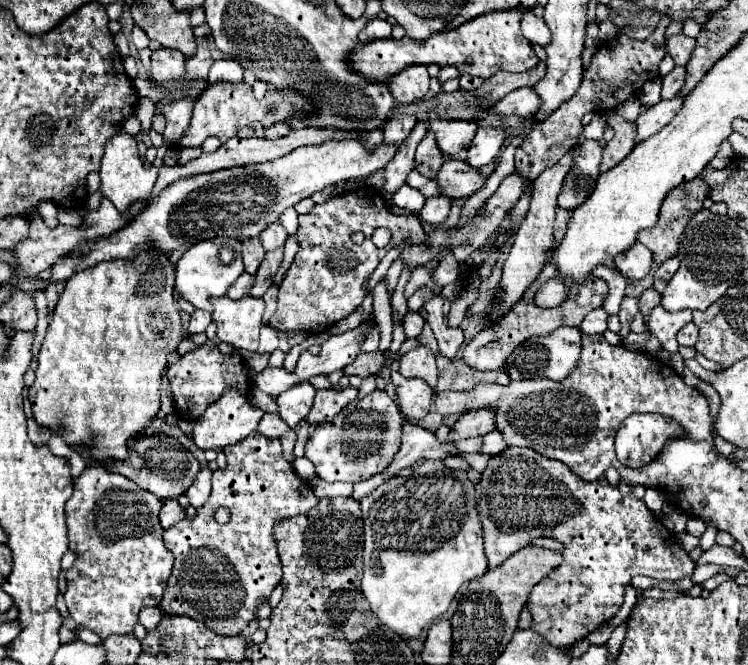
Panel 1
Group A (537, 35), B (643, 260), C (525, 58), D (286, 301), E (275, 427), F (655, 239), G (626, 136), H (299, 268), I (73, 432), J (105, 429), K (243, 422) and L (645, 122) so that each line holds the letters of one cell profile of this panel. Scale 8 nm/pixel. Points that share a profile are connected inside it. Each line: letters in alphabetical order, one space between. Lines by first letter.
A
B
C
D H
E
F
G
I J
K
L

